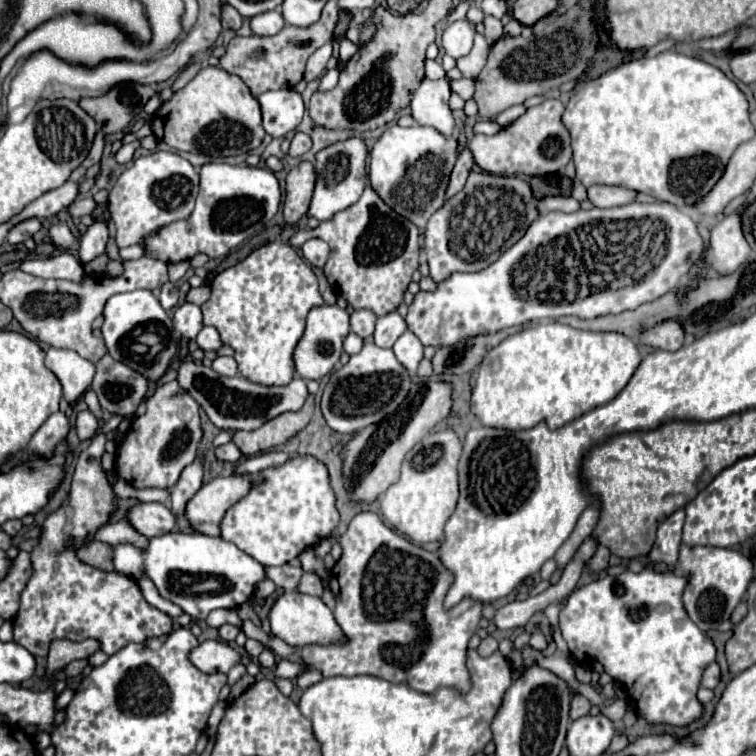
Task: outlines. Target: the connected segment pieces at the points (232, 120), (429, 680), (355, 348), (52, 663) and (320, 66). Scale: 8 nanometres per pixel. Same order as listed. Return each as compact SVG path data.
M218 66L202 68L180 92L164 102L152 120L152 130L158 140L176 150L206 154L210 158L248 154L266 136L256 96L252 96L250 88L238 76Z
M360 512L354 516L348 530L340 538L340 544L342 558L330 570L330 590L336 596L334 616L346 632L348 642L344 646L306 646L300 650L302 662L320 670L324 678L368 674L390 682L408 682L420 692L434 692L442 686L454 686L460 692L466 692L470 688L466 648L468 640L478 630L482 604L462 600L462 604L446 612L442 602L450 588L450 572L446 572L436 554L414 546L402 534L388 528L374 512Z
M350 333L344 340L344 352L346 354L358 354L363 347L363 340L354 333Z
M86 638L82 642L72 640L54 640L50 644L48 652L48 664L46 664L46 678L52 678L56 672L64 670L72 660L88 658L94 652L100 650L100 642L94 638Z
M326 42L322 48L318 48L318 50L308 58L304 80L310 82L310 80L314 80L314 78L320 78L320 74L324 72L326 62L330 60L330 56L332 56L332 42Z

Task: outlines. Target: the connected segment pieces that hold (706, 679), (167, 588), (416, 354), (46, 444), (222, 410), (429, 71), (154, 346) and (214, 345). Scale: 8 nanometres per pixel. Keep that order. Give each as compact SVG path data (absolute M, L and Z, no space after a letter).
M712 662L712 664L704 670L702 686L706 686L706 688L716 688L718 682L720 682L720 666L718 666L718 662Z
M182 532L152 538L148 550L140 550L132 544L114 546L114 570L132 578L144 572L154 580L164 598L178 604L194 620L204 620L216 608L238 608L250 600L256 582L264 580L264 566L234 544L206 534Z
M404 332L392 350L394 350L398 362L410 372L410 376L414 376L418 370L418 364L422 360L422 350L424 350L420 340L412 332Z
M54 412L42 426L40 430L32 436L26 452L40 454L40 456L50 456L54 446L66 438L70 432L70 420L64 412Z
M182 362L182 366L178 368L178 382L200 404L200 408L208 414L214 426L230 432L236 430L250 432L284 412L298 412L308 396L306 380L300 376L294 376L294 380L284 386L264 386L250 382L244 376L232 376L232 378L220 376L202 362Z
M426 60L426 78L436 80L436 78L444 78L444 76L446 76L446 72L436 60Z
M150 290L114 294L106 302L104 318L106 320L102 326L102 336L106 342L108 354L114 360L142 374L148 382L158 382L166 374L172 358L178 352L178 340L174 336L174 328L168 312L162 310L154 294Z
M204 326L196 338L198 346L202 350L220 350L222 348L222 340L220 340L220 334L214 326Z

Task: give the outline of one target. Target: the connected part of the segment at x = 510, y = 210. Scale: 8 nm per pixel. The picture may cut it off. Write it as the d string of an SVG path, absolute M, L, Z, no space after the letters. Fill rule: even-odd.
M472 172L466 188L458 192L458 196L450 198L430 220L424 234L424 252L430 264L430 276L434 282L444 282L456 272L480 272L496 262L512 244L516 244L526 228L536 220L534 196L530 192L530 184L518 176L490 176L488 172Z

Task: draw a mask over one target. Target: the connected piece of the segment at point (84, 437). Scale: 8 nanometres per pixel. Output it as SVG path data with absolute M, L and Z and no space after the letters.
M84 410L78 414L76 418L76 432L78 432L78 438L82 442L88 442L96 436L98 432L98 420L94 418L94 414L90 410Z

